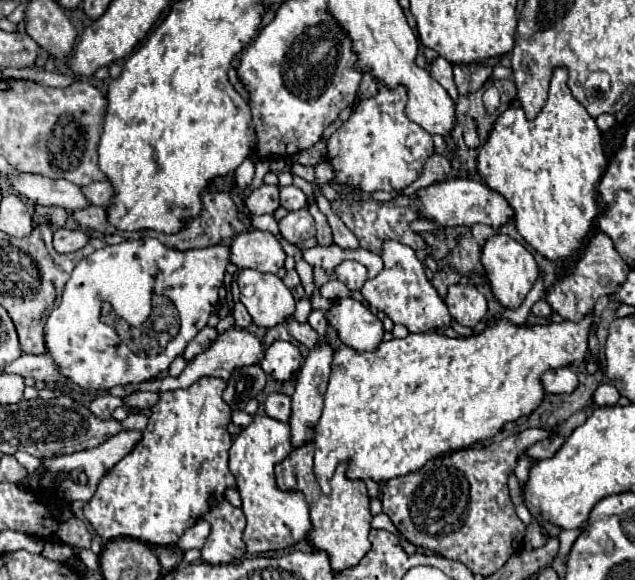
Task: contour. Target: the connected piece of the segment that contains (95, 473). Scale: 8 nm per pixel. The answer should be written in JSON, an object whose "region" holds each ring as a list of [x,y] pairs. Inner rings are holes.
{"region":[[[122,430],[114,434],[110,440],[102,442],[98,448],[90,448],[86,452],[74,452],[70,456],[58,456],[58,458],[46,458],[42,460],[40,470],[58,474],[58,472],[70,472],[74,468],[86,470],[88,484],[94,490],[100,478],[104,476],[106,468],[112,468],[118,464],[126,454],[134,450],[134,444],[142,440],[142,432],[138,430]]]}

